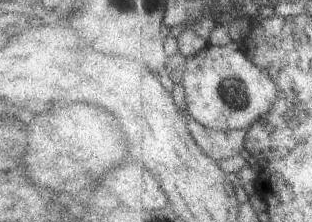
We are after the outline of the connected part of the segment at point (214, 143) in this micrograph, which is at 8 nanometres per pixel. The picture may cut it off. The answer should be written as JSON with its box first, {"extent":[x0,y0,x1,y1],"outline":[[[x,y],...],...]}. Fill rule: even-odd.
{"extent":[183,107,248,162],"outline":[[[186,107],[183,108],[183,111],[189,121],[193,137],[200,144],[201,149],[211,156],[211,159],[220,162],[235,157],[246,149],[248,131],[245,129],[217,131],[199,123]]]}

